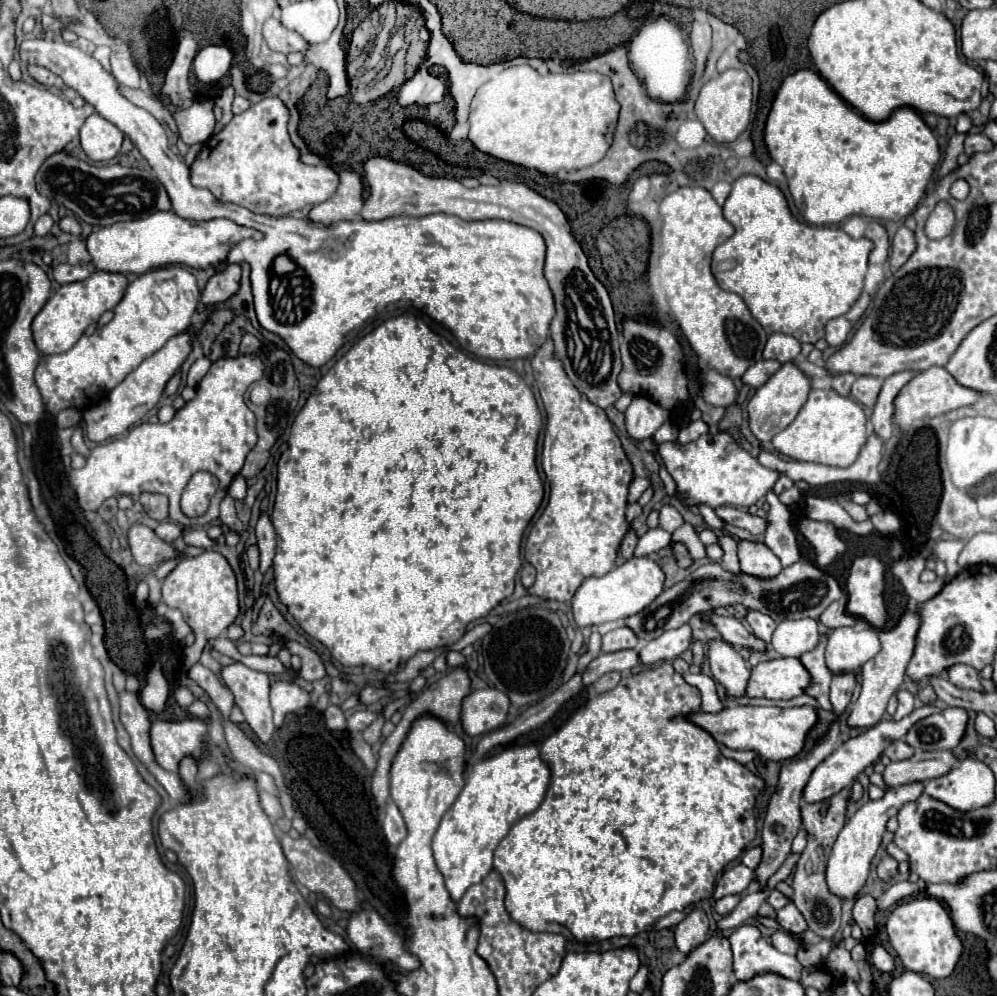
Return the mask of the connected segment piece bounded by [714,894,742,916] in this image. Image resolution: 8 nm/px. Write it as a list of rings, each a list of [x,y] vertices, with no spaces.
[[[736,894],[736,896],[724,896],[724,898],[720,898],[718,902],[716,902],[716,906],[714,906],[714,910],[718,912],[718,914],[722,914],[722,916],[726,916],[726,914],[730,914],[734,908],[736,908],[736,904],[740,902],[740,894]]]

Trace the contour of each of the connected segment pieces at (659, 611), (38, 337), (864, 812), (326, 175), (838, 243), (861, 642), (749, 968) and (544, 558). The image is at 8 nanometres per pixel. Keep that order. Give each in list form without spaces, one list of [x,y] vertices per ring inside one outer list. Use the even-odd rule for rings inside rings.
[[[798,560],[790,568],[784,568],[776,578],[760,580],[748,578],[748,574],[728,574],[718,562],[710,562],[692,572],[686,580],[674,584],[664,590],[656,600],[644,608],[640,614],[634,614],[624,620],[624,624],[642,640],[654,640],[660,636],[660,630],[672,630],[686,624],[696,612],[704,612],[708,608],[722,608],[732,604],[742,604],[746,608],[756,608],[762,614],[772,616],[776,622],[798,620],[798,618],[818,618],[832,602],[836,602],[844,592],[838,582],[818,570],[814,564],[806,560]]]
[[[100,270],[86,280],[60,286],[48,298],[48,302],[32,322],[32,336],[38,350],[42,354],[60,354],[70,350],[92,320],[96,322],[106,310],[112,310],[120,302],[126,286],[128,286],[128,280],[124,274],[112,274],[112,272],[100,272]]]
[[[912,782],[912,784],[904,784],[898,788],[890,788],[886,790],[886,794],[880,800],[868,800],[850,820],[848,824],[842,828],[842,832],[838,834],[830,858],[828,858],[828,868],[826,868],[826,882],[828,888],[832,890],[832,894],[840,896],[840,898],[856,898],[858,892],[862,890],[866,878],[868,878],[868,870],[870,870],[870,862],[882,842],[882,834],[886,832],[886,822],[896,816],[900,812],[900,808],[908,802],[914,802],[920,794],[922,794],[924,784],[922,782]]]
[[[266,98],[250,106],[246,112],[234,116],[234,120],[230,120],[222,132],[218,132],[204,144],[202,152],[194,160],[190,168],[192,184],[210,190],[220,202],[232,202],[256,214],[268,214],[268,216],[288,216],[292,210],[314,206],[328,200],[340,184],[338,174],[326,166],[302,164],[298,158],[300,156],[298,148],[290,142],[286,124],[288,124],[288,108],[280,98]]]
[[[740,176],[732,184],[732,192],[722,208],[724,218],[734,224],[734,234],[712,254],[712,274],[720,288],[742,296],[752,316],[768,334],[784,332],[794,336],[798,342],[816,344],[824,338],[826,322],[846,314],[858,300],[864,288],[872,242],[868,242],[868,238],[854,240],[836,226],[810,226],[796,222],[780,188],[758,176]]]
[[[860,619],[855,626],[830,632],[826,642],[826,666],[832,674],[858,672],[864,662],[880,652],[878,630]]]
[[[754,924],[738,926],[728,940],[734,952],[736,980],[752,980],[760,974],[778,974],[788,980],[800,980],[802,964],[796,956],[778,952]]]
[[[548,338],[532,356],[532,372],[548,416],[544,450],[542,450],[542,468],[550,484],[550,500],[544,514],[532,526],[530,536],[526,540],[524,556],[538,572],[536,582],[528,592],[544,600],[568,602],[574,596],[580,582],[584,582],[584,578],[604,576],[616,566],[620,542],[630,526],[626,520],[626,508],[628,508],[628,486],[634,476],[632,476],[632,466],[622,450],[616,432],[612,430],[606,412],[600,406],[592,404],[566,376],[562,362],[556,358],[552,338]]]

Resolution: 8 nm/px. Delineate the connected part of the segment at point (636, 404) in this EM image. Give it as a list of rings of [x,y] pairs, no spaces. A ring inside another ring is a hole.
[[[636,396],[624,414],[626,430],[638,442],[650,438],[670,418],[670,414],[664,408],[660,408],[656,402],[644,396]]]

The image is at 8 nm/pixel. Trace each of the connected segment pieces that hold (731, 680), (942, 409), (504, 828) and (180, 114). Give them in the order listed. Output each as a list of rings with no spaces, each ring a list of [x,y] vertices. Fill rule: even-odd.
[[[708,640],[706,654],[712,676],[726,688],[726,692],[732,696],[744,696],[750,670],[740,652],[724,640]]]
[[[934,366],[926,372],[916,374],[894,398],[894,432],[906,432],[914,420],[920,420],[924,416],[934,418],[962,406],[970,406],[978,398],[980,394],[976,394],[976,390],[964,390],[964,386],[956,386],[956,380],[944,368]]]
[[[526,744],[506,748],[500,754],[474,764],[466,772],[464,782],[460,796],[444,814],[432,840],[434,860],[454,902],[460,902],[470,886],[488,876],[492,870],[492,854],[500,840],[520,818],[540,806],[550,782],[550,770],[542,762],[538,748]]]
[[[196,99],[188,110],[174,112],[180,136],[185,144],[192,146],[196,142],[204,142],[212,134],[212,128],[216,125],[214,106],[213,99]],[[188,134],[196,136],[190,138]]]

